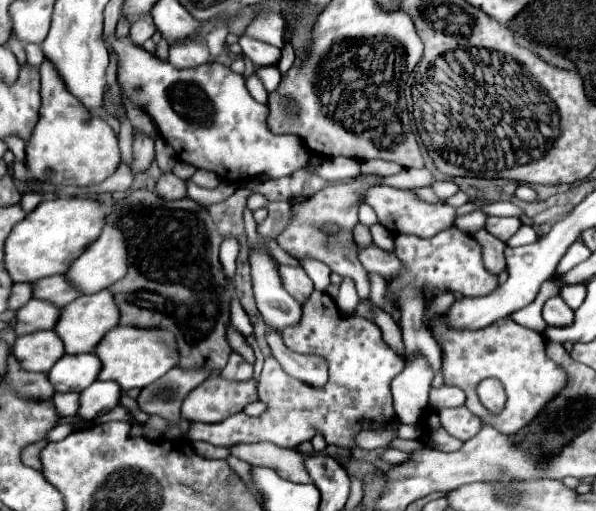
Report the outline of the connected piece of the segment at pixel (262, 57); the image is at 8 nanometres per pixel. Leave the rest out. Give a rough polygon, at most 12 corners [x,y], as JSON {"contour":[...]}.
{"contour":[[242,35],[242,53],[256,67],[274,65],[280,49]]}

